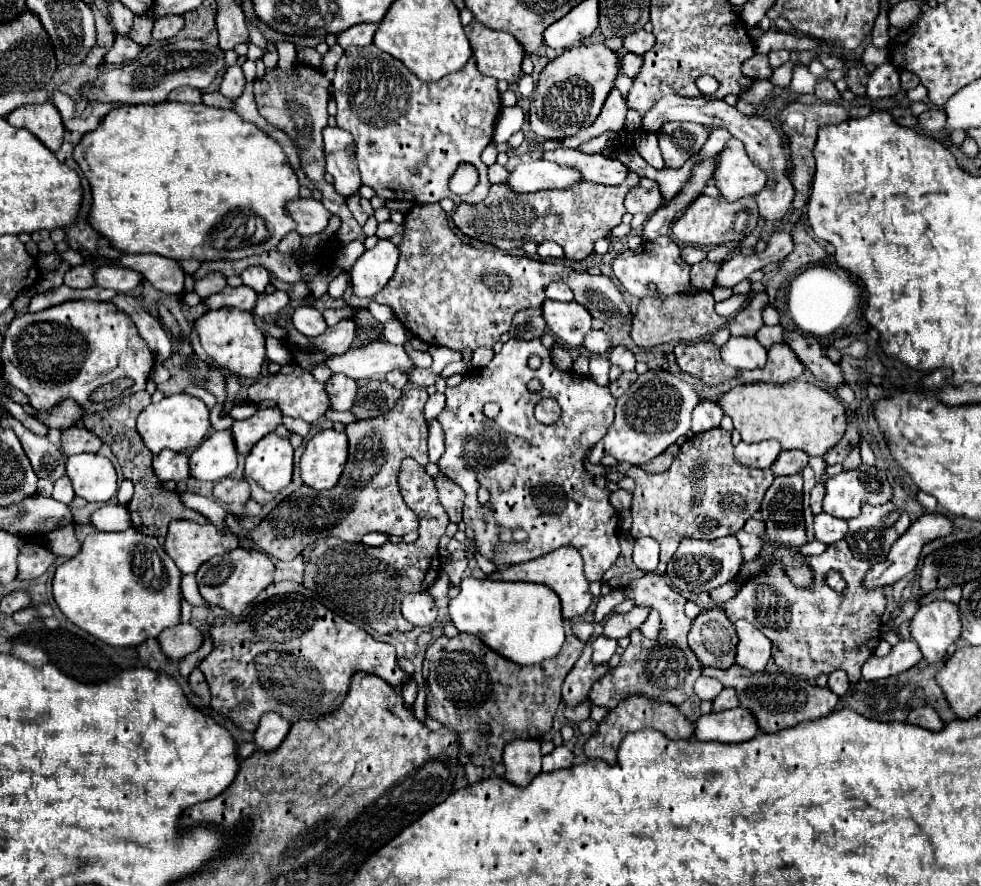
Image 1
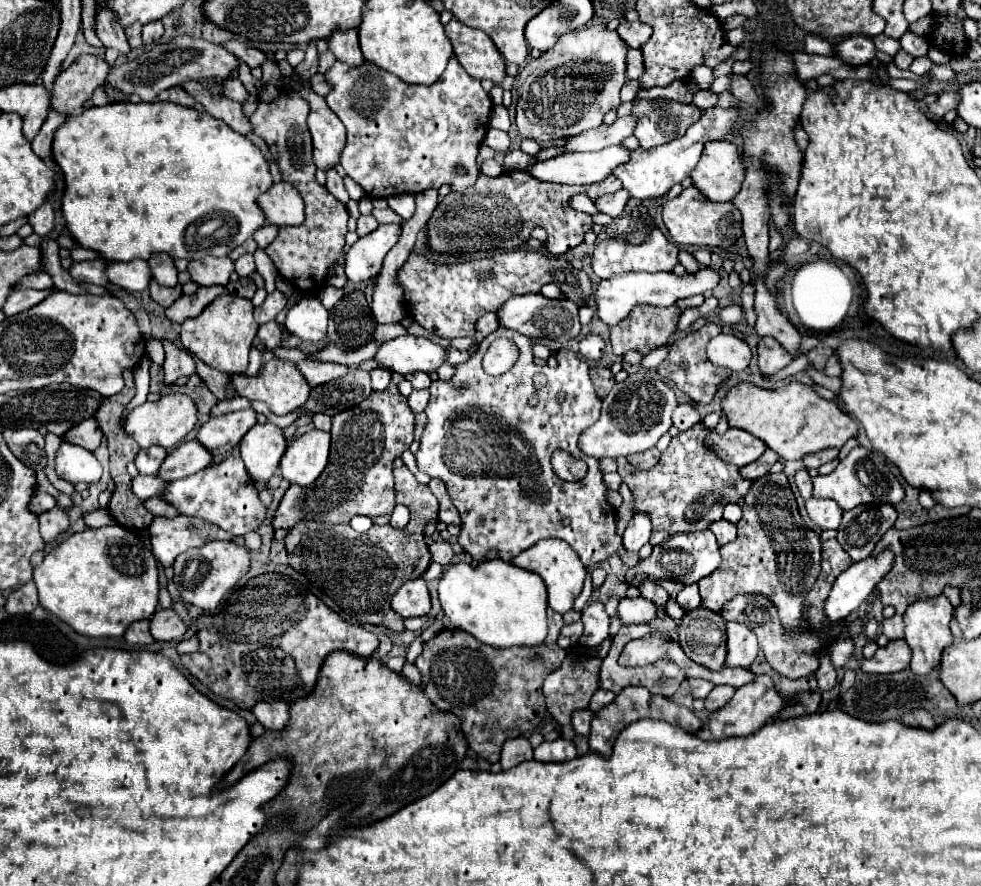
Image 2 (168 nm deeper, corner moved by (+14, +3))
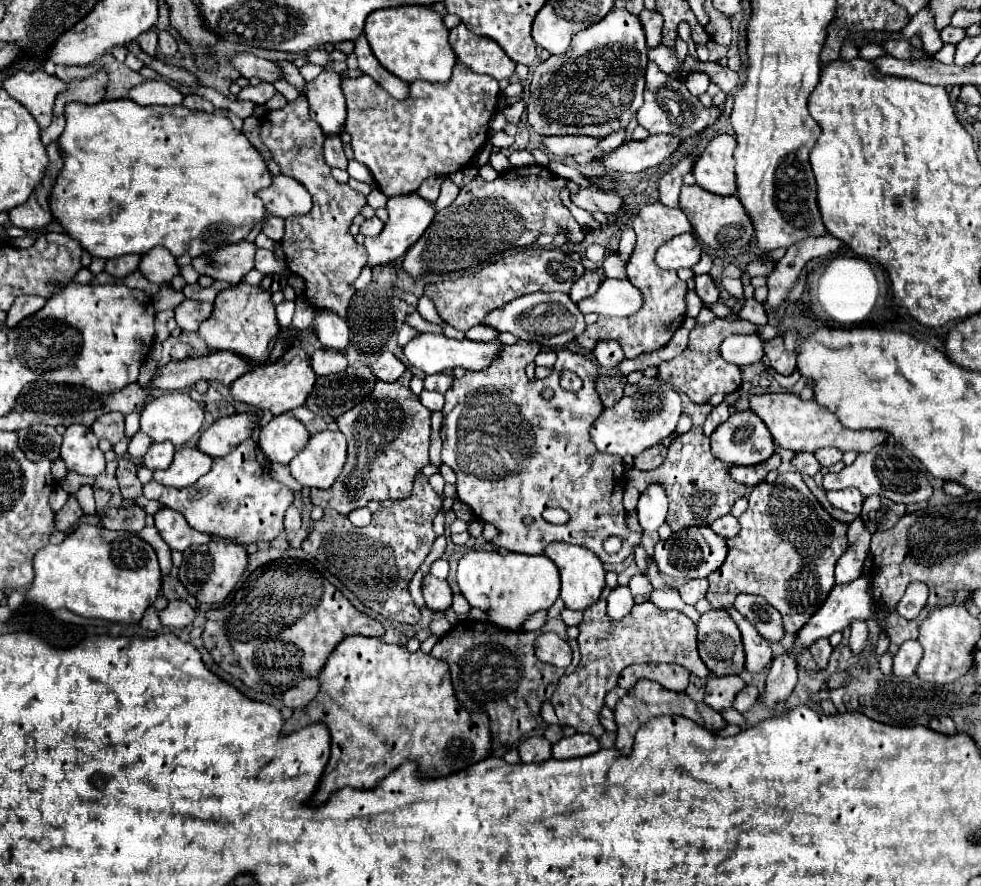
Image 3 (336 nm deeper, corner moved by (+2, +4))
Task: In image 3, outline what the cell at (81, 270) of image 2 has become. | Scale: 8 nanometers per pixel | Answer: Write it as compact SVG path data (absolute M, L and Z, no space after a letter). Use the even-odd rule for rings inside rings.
M124 255L124 257L118 257L118 259L106 261L106 271L110 275L116 275L116 277L126 277L132 271L138 269L140 259L142 259L142 255Z

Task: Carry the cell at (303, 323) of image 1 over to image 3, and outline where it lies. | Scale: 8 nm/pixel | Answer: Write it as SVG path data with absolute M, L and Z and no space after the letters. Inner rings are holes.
M316 311L314 317L314 329L320 339L320 343L328 349L344 351L350 343L350 329L348 325L334 313L328 311Z

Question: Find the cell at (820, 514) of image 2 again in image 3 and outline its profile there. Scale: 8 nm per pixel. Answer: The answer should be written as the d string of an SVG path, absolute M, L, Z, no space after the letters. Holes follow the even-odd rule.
M848 487L848 489L840 489L840 491L828 491L826 495L828 495L830 503L834 507L838 507L838 509L850 511L854 515L858 515L862 511L864 497L862 497L862 493L856 487Z

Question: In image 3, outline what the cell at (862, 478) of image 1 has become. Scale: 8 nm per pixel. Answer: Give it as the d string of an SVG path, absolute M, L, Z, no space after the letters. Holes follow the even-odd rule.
M890 437L886 443L874 447L868 453L860 453L858 459L852 465L844 467L840 473L826 473L824 475L824 489L826 491L846 489L846 487L858 487L864 497L882 495L894 503L904 503L904 505L926 501L932 497L932 485L928 481L928 471L894 437Z

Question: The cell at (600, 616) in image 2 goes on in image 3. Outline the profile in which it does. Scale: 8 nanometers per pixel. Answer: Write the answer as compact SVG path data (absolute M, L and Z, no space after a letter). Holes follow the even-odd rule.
M618 585L616 589L612 589L612 593L608 595L608 615L614 621L628 615L632 607L634 607L634 595L630 593L628 585Z

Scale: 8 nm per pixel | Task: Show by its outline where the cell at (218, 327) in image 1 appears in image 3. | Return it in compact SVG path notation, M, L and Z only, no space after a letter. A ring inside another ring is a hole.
M242 281L216 295L214 311L210 319L200 325L198 335L210 349L238 351L238 355L252 359L256 363L262 363L270 357L268 345L278 335L278 331L280 331L280 325L278 325L274 303L272 303L272 293L262 289L260 285L250 285Z

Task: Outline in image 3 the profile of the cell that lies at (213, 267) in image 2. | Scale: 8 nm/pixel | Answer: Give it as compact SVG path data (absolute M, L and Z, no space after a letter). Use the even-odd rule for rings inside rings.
M242 239L238 243L216 249L208 255L194 257L192 267L200 275L208 275L212 279L236 285L254 267L254 253L256 253L256 245Z

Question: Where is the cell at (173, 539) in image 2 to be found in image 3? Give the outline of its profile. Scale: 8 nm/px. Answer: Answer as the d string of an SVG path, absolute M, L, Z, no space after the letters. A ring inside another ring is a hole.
M162 507L154 515L154 521L156 521L156 529L158 529L160 537L168 543L170 549L176 549L176 551L184 551L186 547L190 547L194 543L208 543L212 539L210 535L202 535L202 533L194 531L186 523L186 519L170 507Z

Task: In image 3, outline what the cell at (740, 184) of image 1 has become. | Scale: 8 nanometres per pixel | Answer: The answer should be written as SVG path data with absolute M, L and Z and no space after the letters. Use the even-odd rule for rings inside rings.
M716 135L694 161L696 185L718 195L734 195L734 149L736 139L732 135Z

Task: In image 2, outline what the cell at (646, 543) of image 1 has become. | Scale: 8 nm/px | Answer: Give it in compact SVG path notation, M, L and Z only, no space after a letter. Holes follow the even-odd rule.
M634 514L622 534L622 546L630 552L638 552L644 544L648 544L650 528L652 528L652 524L650 524L648 516Z

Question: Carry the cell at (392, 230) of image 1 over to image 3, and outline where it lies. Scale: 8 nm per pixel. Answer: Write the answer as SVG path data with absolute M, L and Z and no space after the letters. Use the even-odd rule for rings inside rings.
M372 217L372 219L366 219L362 225L360 225L360 233L364 237L376 237L380 231L382 231L384 223L378 219L378 217Z

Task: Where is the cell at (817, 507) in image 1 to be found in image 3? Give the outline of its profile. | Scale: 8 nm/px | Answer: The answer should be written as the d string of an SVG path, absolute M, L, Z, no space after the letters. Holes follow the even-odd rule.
M798 453L792 457L790 461L798 473L806 473L810 477L814 477L820 471L820 463L816 461L816 457L812 453Z

